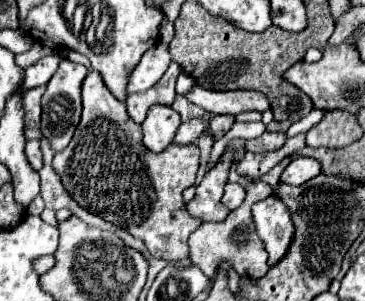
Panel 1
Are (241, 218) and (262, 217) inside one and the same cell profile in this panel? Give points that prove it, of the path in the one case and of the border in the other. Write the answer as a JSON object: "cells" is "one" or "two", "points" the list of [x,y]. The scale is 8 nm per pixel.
{"cells":"two","points":[[270,266],[268,252],[256,233],[251,218],[251,206],[274,194]]}

